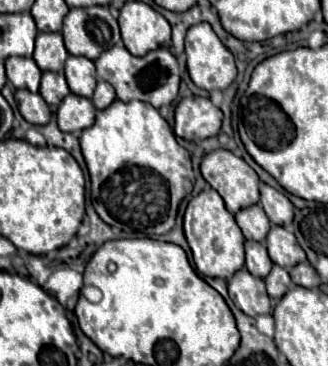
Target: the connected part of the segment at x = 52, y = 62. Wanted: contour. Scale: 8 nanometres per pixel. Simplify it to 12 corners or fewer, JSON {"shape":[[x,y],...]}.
{"shape":[[37,33],[33,59],[41,71],[63,71],[61,33]]}

